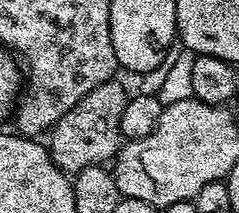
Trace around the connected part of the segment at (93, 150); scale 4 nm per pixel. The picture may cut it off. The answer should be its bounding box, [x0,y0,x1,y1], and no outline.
[48,78,128,173]

